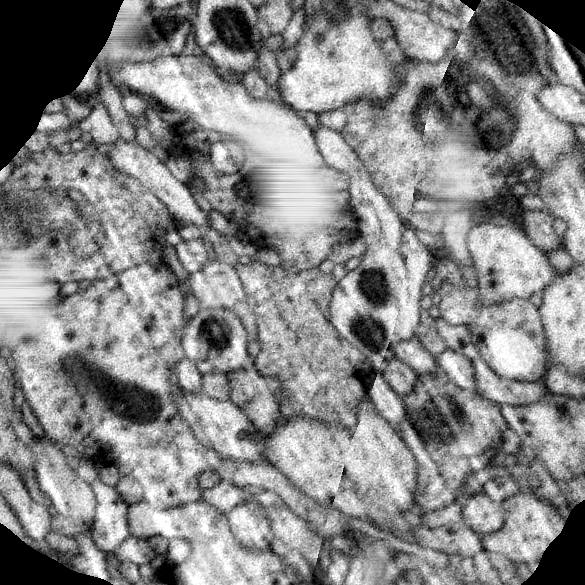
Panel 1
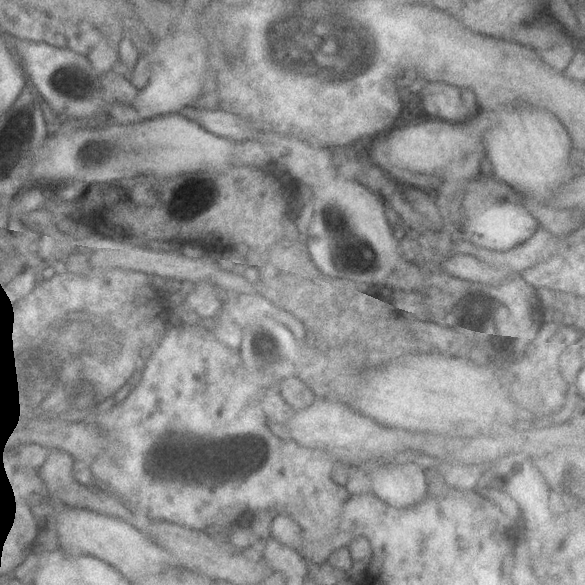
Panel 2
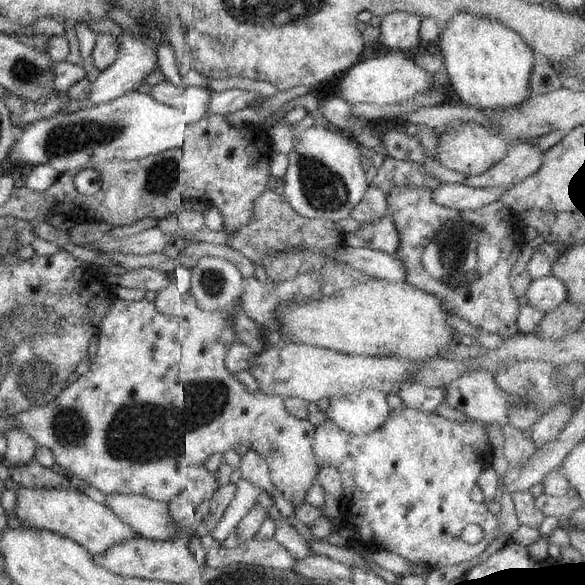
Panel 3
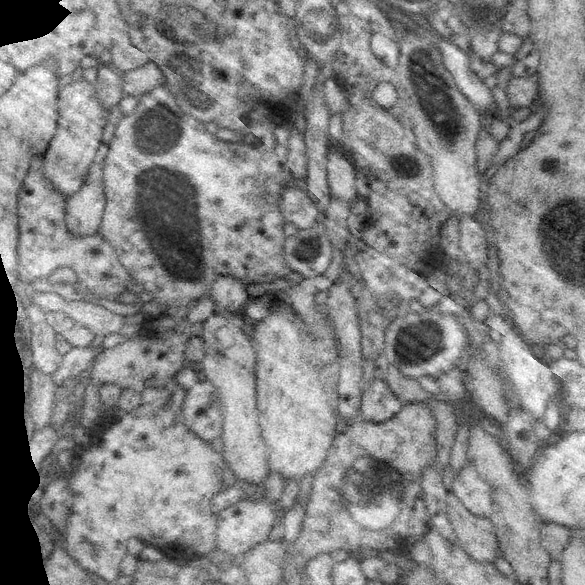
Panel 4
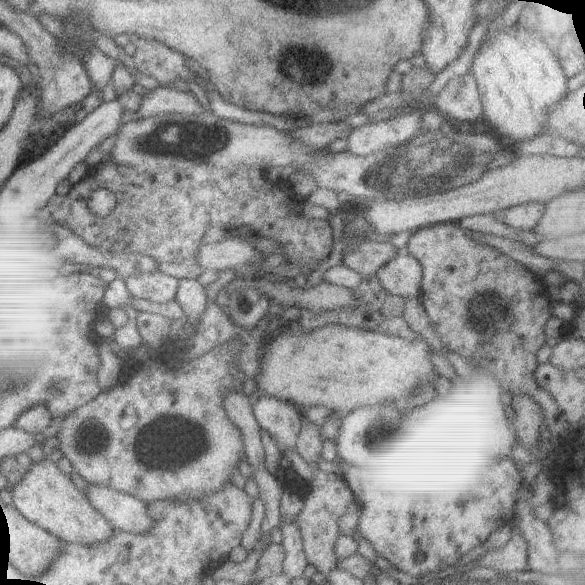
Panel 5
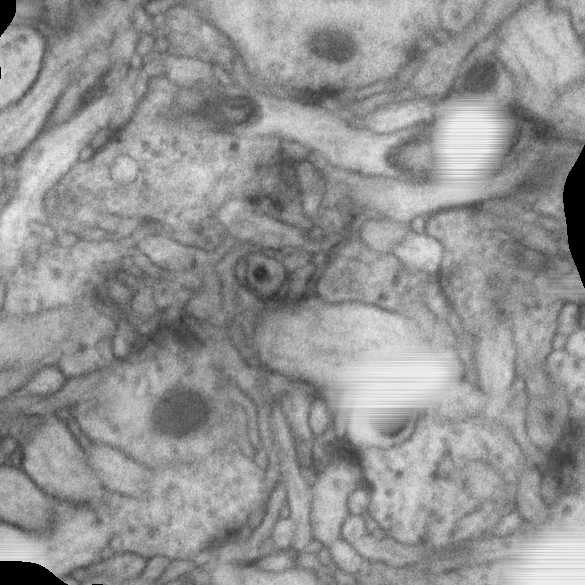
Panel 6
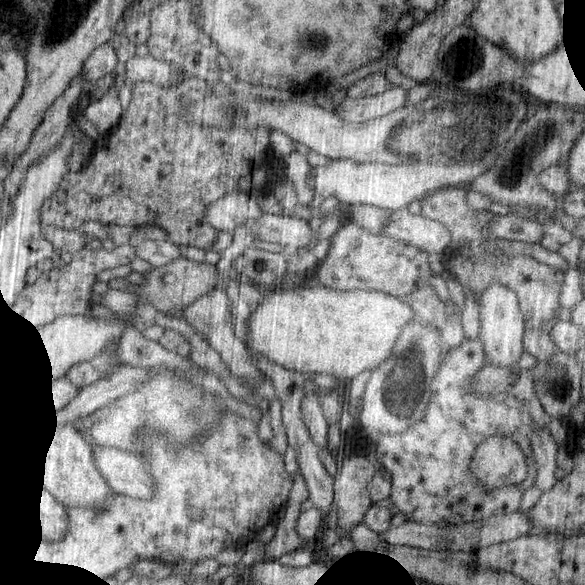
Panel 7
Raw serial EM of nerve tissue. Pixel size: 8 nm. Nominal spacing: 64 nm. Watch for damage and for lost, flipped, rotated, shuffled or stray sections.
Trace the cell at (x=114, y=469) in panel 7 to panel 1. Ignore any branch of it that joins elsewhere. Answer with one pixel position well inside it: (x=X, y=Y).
(x=71, y=497)

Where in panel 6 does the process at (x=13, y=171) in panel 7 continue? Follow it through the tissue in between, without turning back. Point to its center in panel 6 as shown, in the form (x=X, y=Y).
(x=100, y=59)

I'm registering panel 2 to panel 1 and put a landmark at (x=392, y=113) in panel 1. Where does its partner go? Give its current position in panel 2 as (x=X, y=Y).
(x=257, y=63)

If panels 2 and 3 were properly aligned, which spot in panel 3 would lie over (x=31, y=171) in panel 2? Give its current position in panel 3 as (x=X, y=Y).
(x=1, y=163)

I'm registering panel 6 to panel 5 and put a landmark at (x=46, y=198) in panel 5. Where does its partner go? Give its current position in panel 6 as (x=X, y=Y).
(x=68, y=162)

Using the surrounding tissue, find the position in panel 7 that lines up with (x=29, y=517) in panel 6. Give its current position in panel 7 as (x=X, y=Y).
(x=52, y=531)

